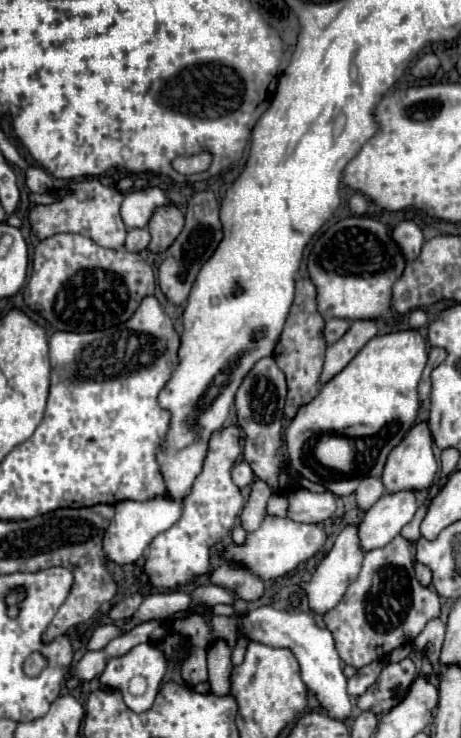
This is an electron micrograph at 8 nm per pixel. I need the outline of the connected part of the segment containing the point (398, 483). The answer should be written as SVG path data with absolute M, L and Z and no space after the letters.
M418 422L394 448L388 456L388 462L382 472L382 482L386 486L386 492L398 492L398 490L428 490L434 484L434 478L438 474L438 460L432 450L432 436L428 432L428 422Z

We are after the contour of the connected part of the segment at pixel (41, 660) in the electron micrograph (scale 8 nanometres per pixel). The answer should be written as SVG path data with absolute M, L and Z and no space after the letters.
M34 652L34 654L30 654L30 656L26 658L26 662L24 662L24 672L26 672L28 676L38 676L38 674L42 672L42 668L46 668L46 664L48 664L48 660L46 660L42 654Z

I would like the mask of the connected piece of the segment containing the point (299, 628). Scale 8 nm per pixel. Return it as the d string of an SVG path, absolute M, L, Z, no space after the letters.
M260 606L256 610L240 612L242 614L242 632L254 640L254 642L264 642L268 646L276 648L290 648L294 656L300 662L302 670L302 680L304 684L314 690L316 698L320 704L328 710L332 718L344 720L350 716L350 698L346 692L346 676L342 672L340 656L336 652L334 638L330 636L330 630L320 628L314 622L312 612L302 612L302 610L276 610L272 606Z

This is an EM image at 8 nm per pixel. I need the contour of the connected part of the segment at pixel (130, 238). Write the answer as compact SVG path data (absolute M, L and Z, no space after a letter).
M130 228L126 236L126 250L142 252L150 244L150 232L146 228Z

